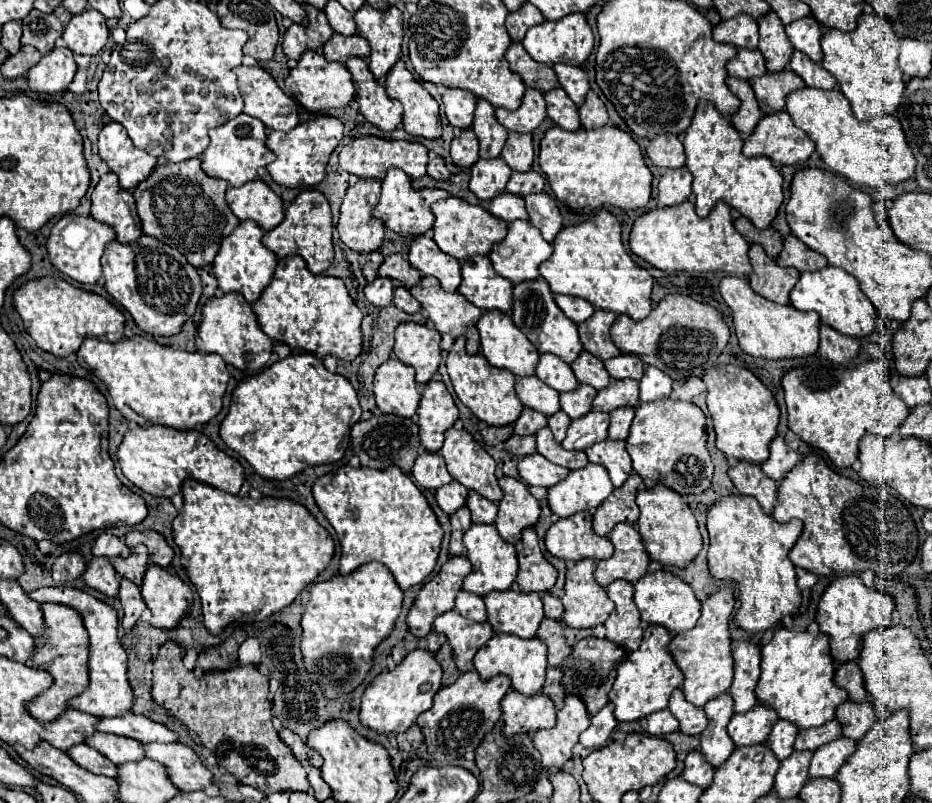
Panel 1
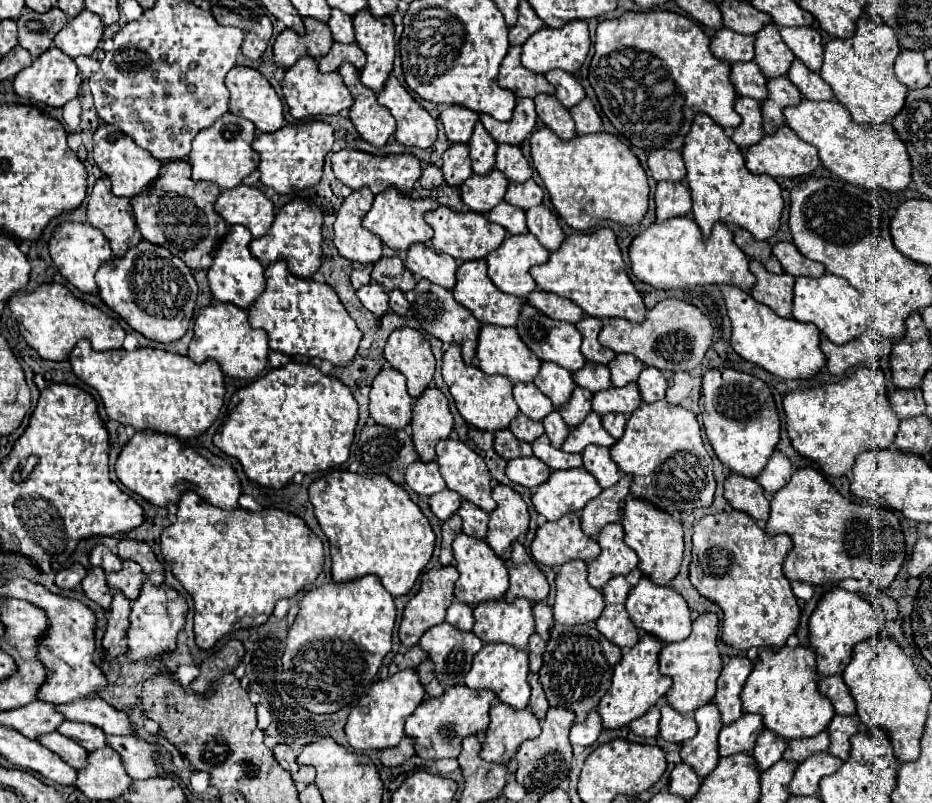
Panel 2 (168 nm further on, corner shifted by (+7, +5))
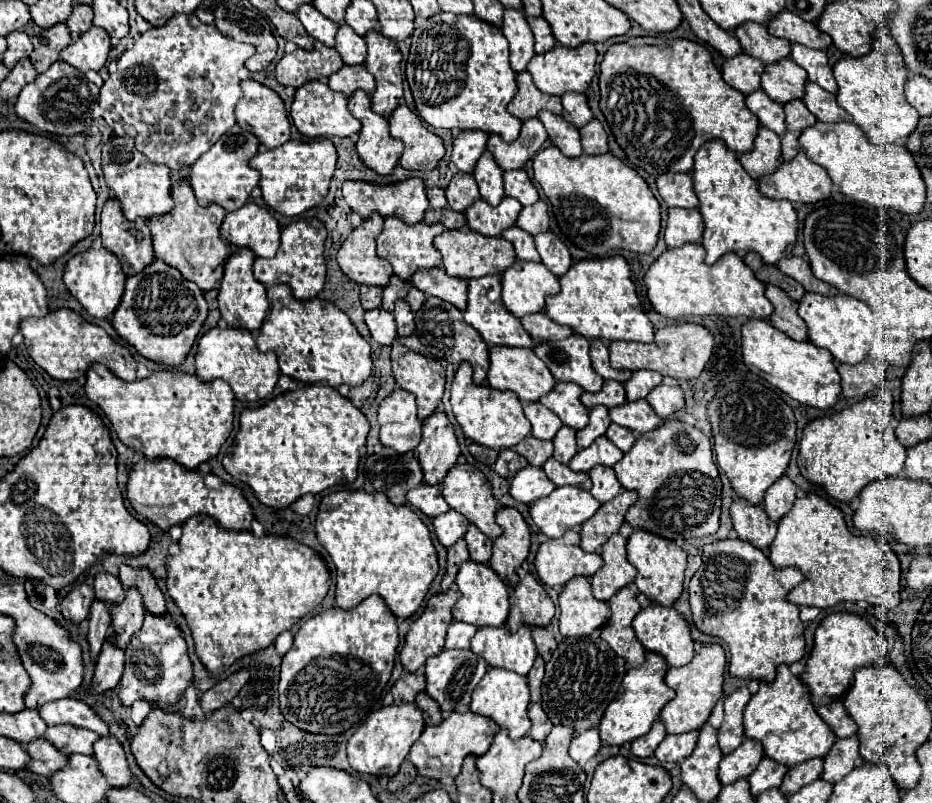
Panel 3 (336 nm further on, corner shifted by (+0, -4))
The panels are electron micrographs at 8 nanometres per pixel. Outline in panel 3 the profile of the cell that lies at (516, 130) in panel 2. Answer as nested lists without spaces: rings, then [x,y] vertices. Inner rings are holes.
[[[528,118],[514,142],[506,142],[500,136],[490,134],[486,150],[492,152],[502,170],[516,170],[524,168],[524,164],[542,148],[546,140],[548,134],[544,124],[538,118]]]

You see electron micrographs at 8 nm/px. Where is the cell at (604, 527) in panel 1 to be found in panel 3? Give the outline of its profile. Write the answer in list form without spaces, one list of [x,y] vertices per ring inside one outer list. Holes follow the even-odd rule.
[[[622,490],[616,498],[602,504],[600,510],[584,522],[580,546],[586,552],[598,552],[602,544],[626,522],[626,512],[636,502],[636,498],[636,490]]]

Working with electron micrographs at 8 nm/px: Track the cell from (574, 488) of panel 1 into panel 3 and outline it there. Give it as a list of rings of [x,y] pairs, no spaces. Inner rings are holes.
[[[562,486],[530,506],[534,524],[548,536],[560,538],[566,530],[584,524],[602,504],[582,488]]]

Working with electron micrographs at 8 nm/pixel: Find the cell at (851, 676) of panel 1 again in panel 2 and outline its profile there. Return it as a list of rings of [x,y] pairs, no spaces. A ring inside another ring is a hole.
[[[841,675],[821,677],[821,679],[817,681],[817,689],[819,689],[821,695],[825,695],[827,699],[831,699],[837,715],[855,715],[853,697],[851,697],[847,685],[843,683]]]

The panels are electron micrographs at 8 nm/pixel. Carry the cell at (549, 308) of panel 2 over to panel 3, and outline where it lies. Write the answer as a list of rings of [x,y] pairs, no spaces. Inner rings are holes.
[[[540,310],[540,312],[536,312],[536,314],[524,316],[524,318],[522,318],[522,326],[530,332],[530,336],[532,336],[534,342],[552,340],[552,338],[566,338],[566,336],[574,334],[572,328],[560,326],[560,324],[552,322],[544,310]]]

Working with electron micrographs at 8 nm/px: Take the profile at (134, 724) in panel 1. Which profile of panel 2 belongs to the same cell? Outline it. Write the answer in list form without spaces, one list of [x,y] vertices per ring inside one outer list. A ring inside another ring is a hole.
[[[85,697],[85,701],[73,701],[59,705],[57,711],[67,721],[81,721],[103,729],[109,735],[133,735],[131,719],[127,713],[113,709],[101,697]]]

